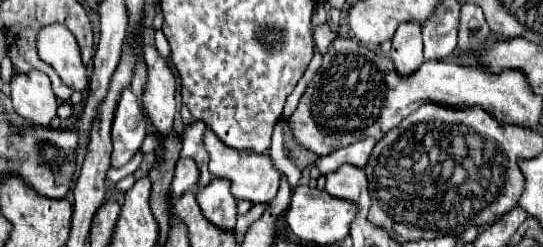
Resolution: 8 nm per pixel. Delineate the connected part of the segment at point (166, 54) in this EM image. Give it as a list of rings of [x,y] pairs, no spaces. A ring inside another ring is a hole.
[[[156,32],[156,50],[160,52],[160,56],[166,60],[168,66],[172,66],[172,60],[170,60],[170,50],[168,50],[168,42],[164,38],[162,32]]]

